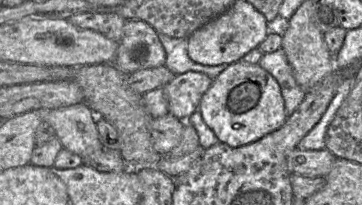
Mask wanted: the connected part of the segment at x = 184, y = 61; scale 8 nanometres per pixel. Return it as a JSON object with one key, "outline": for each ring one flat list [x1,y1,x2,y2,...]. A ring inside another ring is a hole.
{"outline":[[158,33,159,39,166,52,165,66,174,74,185,74,187,72,200,72,214,80,228,65,206,66,194,62,187,52,188,40,186,38,172,38]]}

